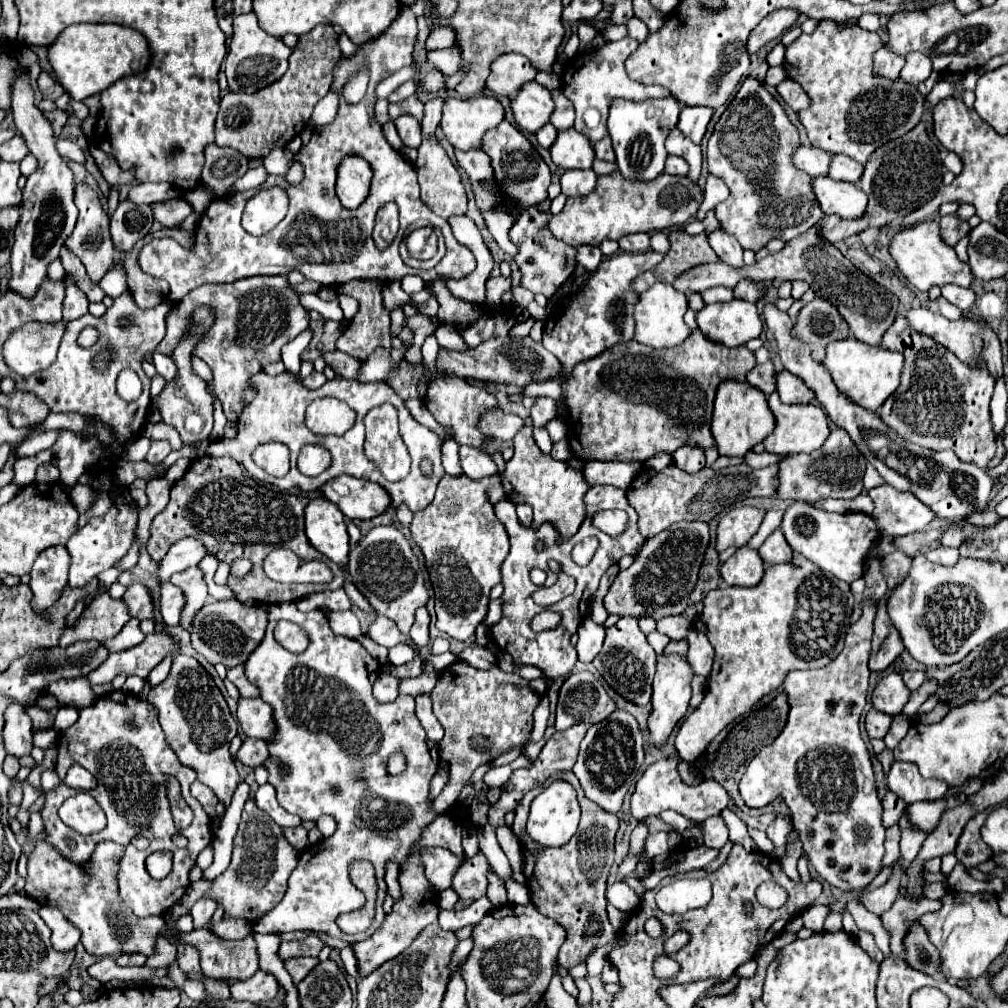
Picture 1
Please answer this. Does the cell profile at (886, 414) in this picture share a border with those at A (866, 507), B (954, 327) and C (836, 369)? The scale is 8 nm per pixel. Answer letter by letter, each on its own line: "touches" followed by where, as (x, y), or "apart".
A: apart
B: touches (948, 349)
C: touches (901, 372)

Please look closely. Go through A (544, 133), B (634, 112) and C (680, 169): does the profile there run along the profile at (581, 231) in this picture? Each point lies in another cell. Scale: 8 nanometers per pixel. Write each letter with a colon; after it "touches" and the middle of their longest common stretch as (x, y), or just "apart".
A: apart
B: touches (637, 179)
C: touches (674, 175)

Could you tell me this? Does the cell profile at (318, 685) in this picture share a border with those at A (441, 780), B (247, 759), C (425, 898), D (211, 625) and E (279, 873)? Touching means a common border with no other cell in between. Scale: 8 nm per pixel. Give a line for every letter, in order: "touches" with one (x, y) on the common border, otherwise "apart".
A: touches (429, 785)
B: touches (268, 753)
C: touches (373, 933)
D: touches (261, 641)
E: touches (280, 900)

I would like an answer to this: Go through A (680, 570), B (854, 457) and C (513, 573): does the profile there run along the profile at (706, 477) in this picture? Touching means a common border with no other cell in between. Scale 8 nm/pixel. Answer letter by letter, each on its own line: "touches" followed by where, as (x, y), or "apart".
A: touches (675, 524)
B: touches (777, 481)
C: touches (637, 515)

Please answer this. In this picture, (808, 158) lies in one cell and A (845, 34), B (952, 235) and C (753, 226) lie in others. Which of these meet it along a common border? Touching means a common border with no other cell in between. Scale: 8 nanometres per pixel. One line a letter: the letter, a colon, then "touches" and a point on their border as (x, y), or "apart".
A: touches (822, 149)
B: apart
C: touches (797, 167)

